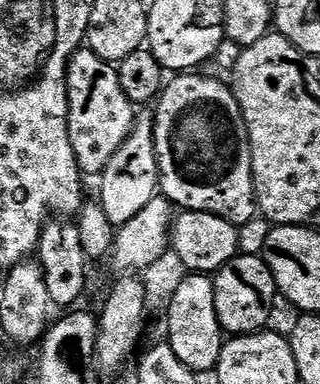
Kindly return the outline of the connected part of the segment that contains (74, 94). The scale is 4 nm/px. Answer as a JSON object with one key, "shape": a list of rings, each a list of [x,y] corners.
{"shape":[[[82,49],[69,59],[69,136],[82,174],[98,176],[133,131],[135,104],[119,85],[116,66],[100,59],[94,51]]]}

